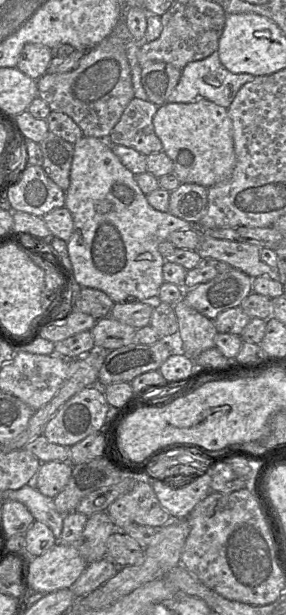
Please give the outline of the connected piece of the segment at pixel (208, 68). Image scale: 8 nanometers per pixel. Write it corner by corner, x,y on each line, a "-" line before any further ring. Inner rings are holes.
216,51
205,59
186,64
167,102
190,103
207,99
228,109
239,89
254,78
252,74
231,73
222,65

